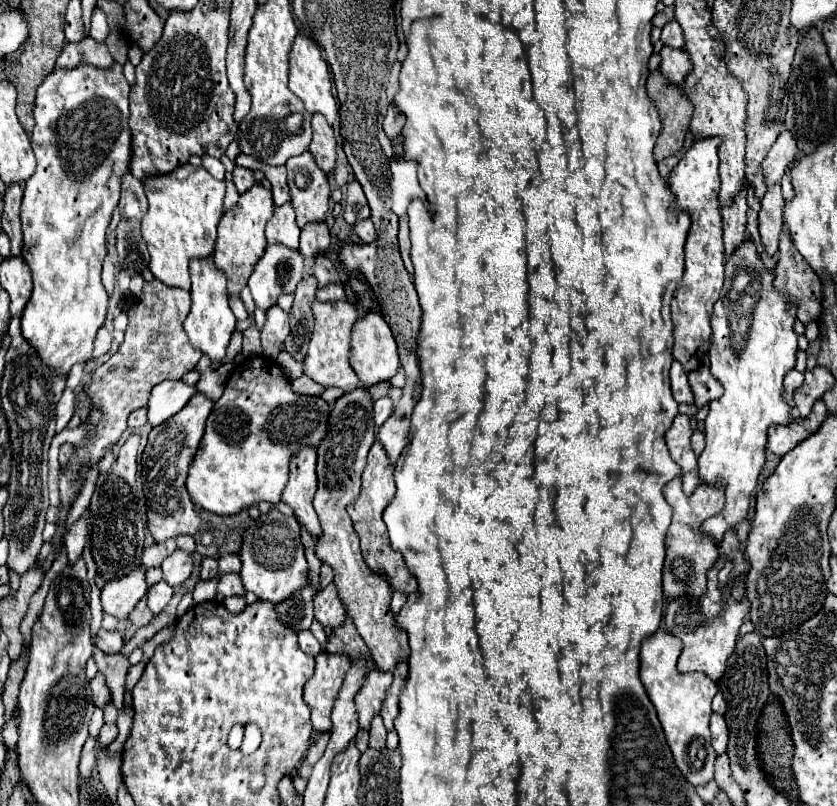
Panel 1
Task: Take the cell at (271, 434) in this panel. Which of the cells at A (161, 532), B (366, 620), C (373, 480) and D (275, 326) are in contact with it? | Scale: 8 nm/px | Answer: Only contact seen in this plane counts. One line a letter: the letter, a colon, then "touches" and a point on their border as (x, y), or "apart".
A: touches (193, 459)
B: touches (327, 428)
C: apart
D: touches (268, 357)

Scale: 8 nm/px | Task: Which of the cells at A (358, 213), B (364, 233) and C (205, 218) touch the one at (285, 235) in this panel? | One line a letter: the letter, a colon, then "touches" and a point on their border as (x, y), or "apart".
A: apart
B: apart
C: apart

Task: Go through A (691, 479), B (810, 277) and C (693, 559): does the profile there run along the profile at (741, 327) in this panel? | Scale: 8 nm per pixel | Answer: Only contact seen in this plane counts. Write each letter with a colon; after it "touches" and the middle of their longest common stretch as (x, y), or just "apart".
A: touches (697, 470)
B: touches (784, 295)
C: touches (711, 517)

